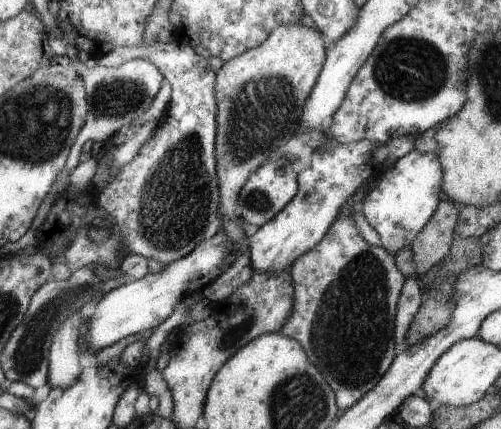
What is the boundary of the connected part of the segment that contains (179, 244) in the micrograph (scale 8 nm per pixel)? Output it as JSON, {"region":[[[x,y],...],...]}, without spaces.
{"region":[[[175,39],[168,44],[161,42],[144,46],[117,46],[96,56],[94,64],[108,68],[118,68],[128,61],[139,58],[149,60],[161,69],[164,79],[171,85],[171,100],[157,120],[159,130],[145,142],[139,155],[125,165],[120,172],[102,189],[97,197],[97,205],[103,207],[112,217],[112,223],[119,228],[122,241],[129,254],[159,261],[163,265],[175,262],[191,253],[205,235],[205,227],[217,219],[219,192],[215,177],[215,154],[217,135],[216,72],[208,64],[208,59],[197,54],[192,47],[180,45]]]}

